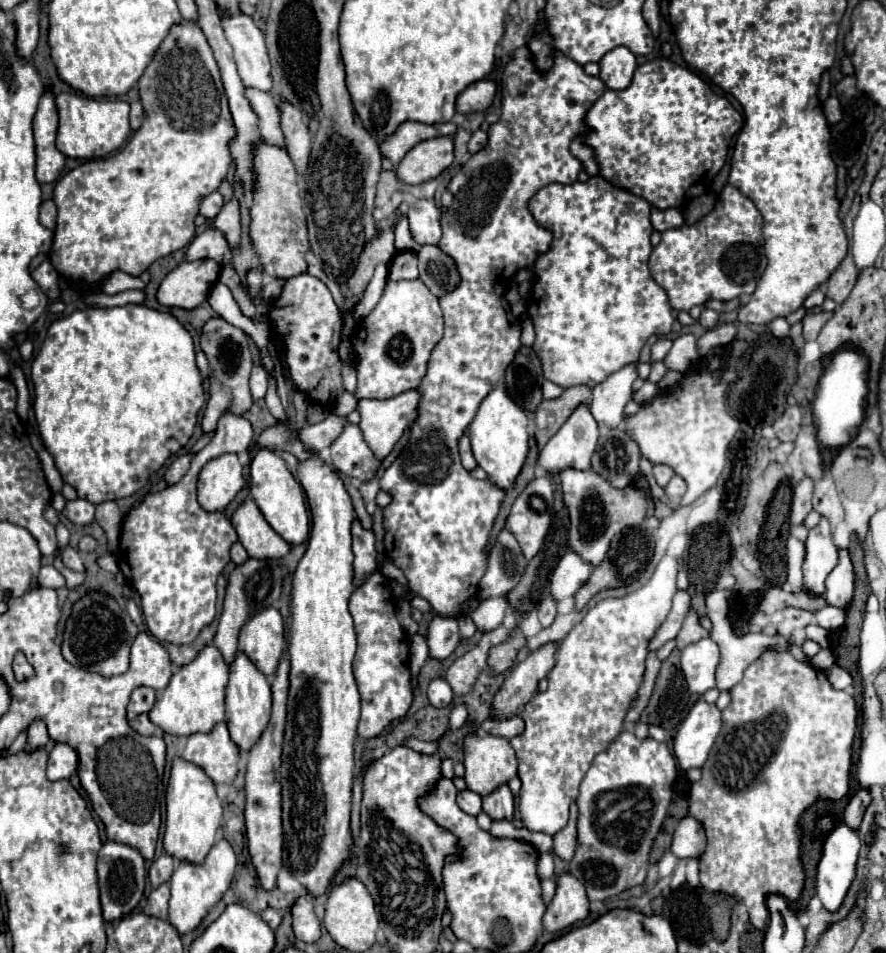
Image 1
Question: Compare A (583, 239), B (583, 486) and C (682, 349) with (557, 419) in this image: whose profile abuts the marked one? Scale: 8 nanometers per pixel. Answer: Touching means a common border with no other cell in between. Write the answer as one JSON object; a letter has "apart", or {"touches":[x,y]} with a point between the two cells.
{"A":{"touches":[578,384]},"B":"apart","C":"apart"}

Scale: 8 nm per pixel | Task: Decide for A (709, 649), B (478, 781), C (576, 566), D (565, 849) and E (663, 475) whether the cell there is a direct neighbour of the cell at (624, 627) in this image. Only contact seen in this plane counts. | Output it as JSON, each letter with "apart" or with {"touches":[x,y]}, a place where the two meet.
{"A":"apart","B":{"touches":[515,755]},"C":"apart","D":{"touches":[567,820]},"E":"apart"}

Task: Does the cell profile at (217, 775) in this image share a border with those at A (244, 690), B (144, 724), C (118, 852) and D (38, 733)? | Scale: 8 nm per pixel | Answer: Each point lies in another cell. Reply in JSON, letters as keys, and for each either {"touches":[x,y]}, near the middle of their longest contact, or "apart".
{"A":{"touches":[232,739]},"B":"apart","C":"apart","D":"apart"}

